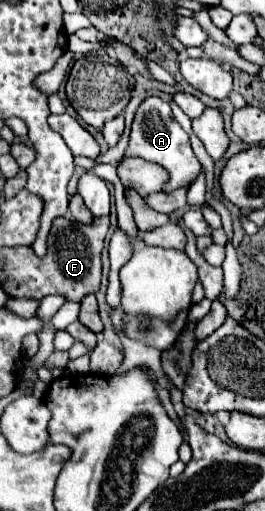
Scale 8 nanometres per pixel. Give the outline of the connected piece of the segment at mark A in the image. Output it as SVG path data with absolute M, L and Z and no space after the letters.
M156 96L146 98L136 112L136 118L134 118L132 130L130 130L130 142L124 152L124 158L132 158L132 156L140 156L146 161L156 162L156 164L168 168L170 178L163 186L163 192L171 192L182 186L189 187L201 170L201 164L190 146L188 134L174 120L170 104Z

